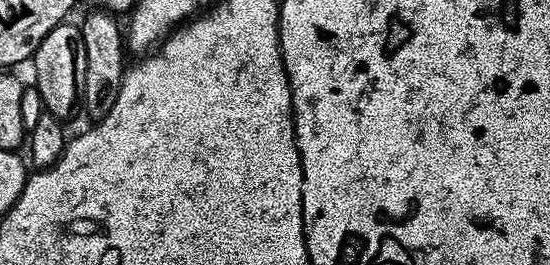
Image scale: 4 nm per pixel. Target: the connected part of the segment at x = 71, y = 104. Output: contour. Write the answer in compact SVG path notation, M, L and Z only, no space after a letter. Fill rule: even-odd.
M66 22L53 28L48 36L42 40L35 53L31 57L31 65L33 64L33 72L35 74L35 82L33 82L35 89L42 98L44 109L55 115L57 119L67 120L75 110L78 111L85 88L85 71L86 71L86 55L85 44L82 29L73 22Z

